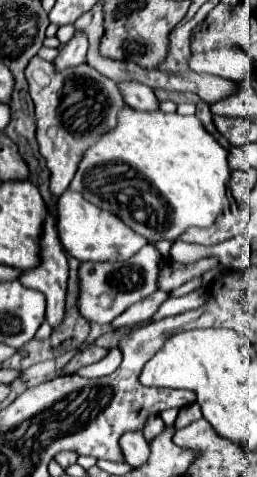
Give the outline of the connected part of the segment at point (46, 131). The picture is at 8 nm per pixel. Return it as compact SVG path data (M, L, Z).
M34 56L26 68L26 80L30 84L30 96L36 104L40 152L52 170L50 190L58 198L74 178L76 164L80 164L84 150L88 150L88 146L96 144L100 136L116 126L118 112L126 106L126 102L118 84L90 64L56 70L54 62Z

